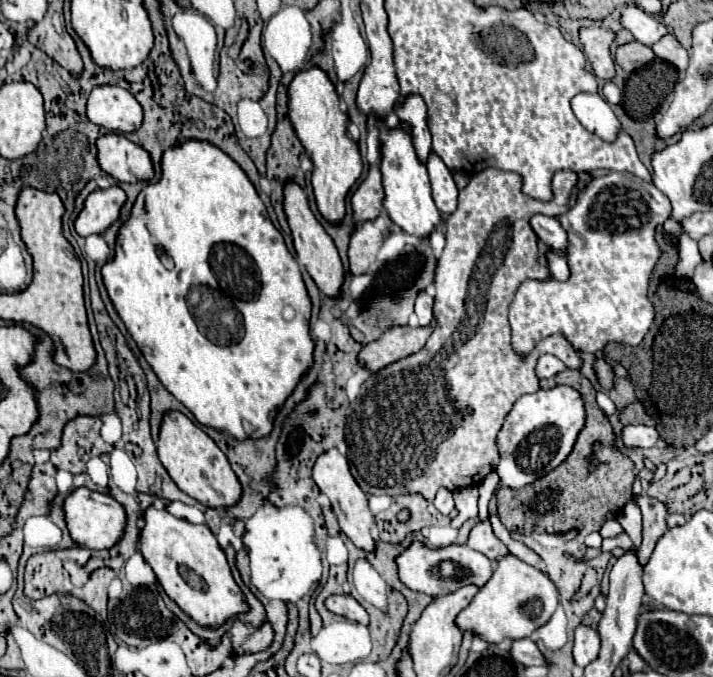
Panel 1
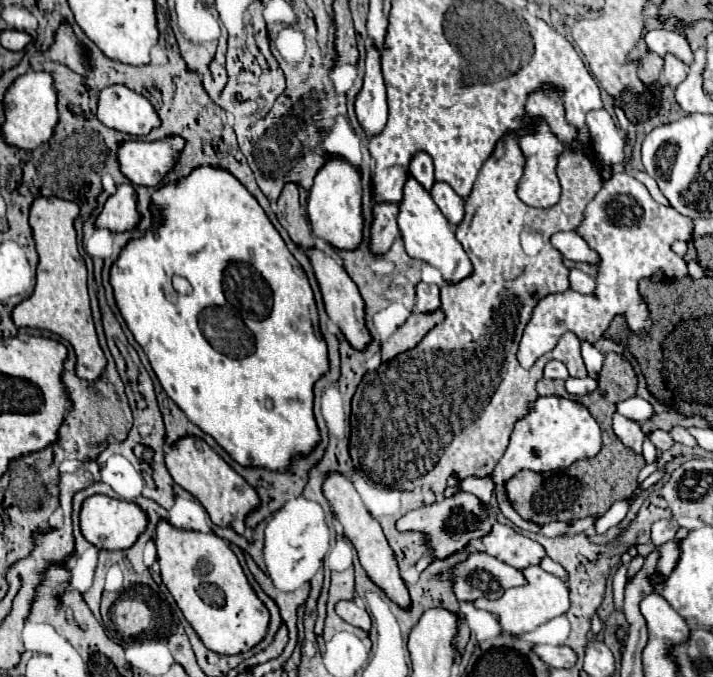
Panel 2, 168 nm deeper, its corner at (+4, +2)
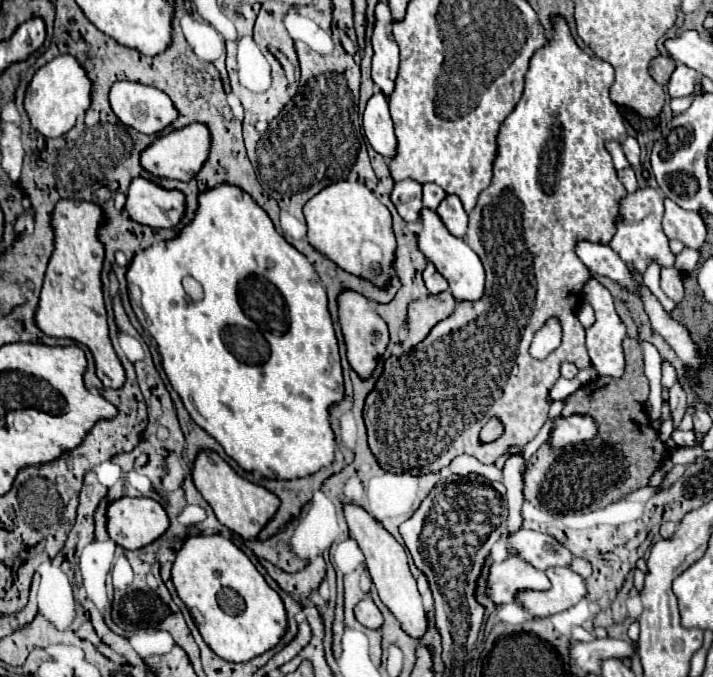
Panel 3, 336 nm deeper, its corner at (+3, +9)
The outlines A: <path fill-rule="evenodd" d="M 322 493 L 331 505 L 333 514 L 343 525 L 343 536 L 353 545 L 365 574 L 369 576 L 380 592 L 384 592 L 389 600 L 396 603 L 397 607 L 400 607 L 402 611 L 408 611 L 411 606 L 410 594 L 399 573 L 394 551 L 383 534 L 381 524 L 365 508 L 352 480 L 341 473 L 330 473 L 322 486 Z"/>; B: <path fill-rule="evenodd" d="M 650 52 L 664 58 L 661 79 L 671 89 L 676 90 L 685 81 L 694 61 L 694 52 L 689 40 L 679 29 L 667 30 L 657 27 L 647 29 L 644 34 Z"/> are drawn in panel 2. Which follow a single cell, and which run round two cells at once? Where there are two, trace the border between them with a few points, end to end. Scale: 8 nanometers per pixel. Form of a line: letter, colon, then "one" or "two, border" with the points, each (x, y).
A: one
B: two, border (663, 57), (668, 53), (674, 54), (689, 65)

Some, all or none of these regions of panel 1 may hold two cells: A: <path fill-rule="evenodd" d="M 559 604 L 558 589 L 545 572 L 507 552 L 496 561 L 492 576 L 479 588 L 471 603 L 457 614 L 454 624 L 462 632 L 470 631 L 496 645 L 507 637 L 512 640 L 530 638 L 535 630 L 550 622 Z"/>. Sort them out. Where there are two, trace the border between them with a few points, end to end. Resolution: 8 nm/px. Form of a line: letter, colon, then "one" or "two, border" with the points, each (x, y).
A: one

